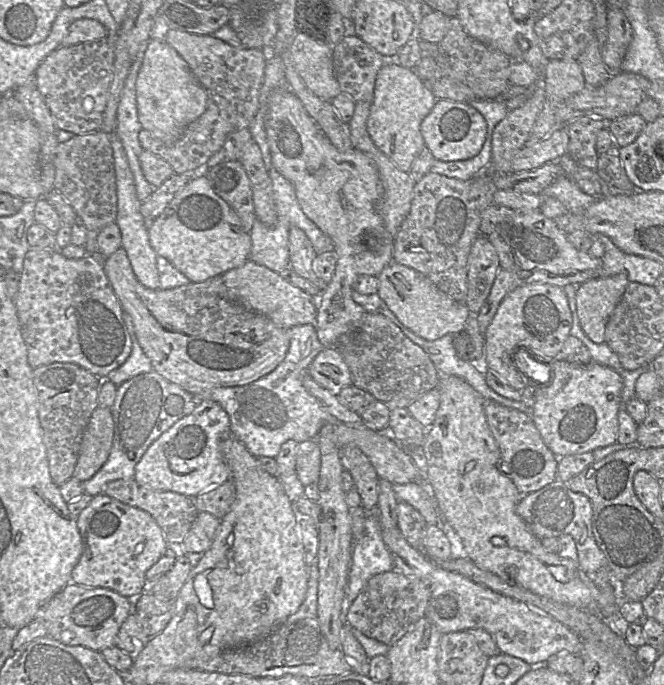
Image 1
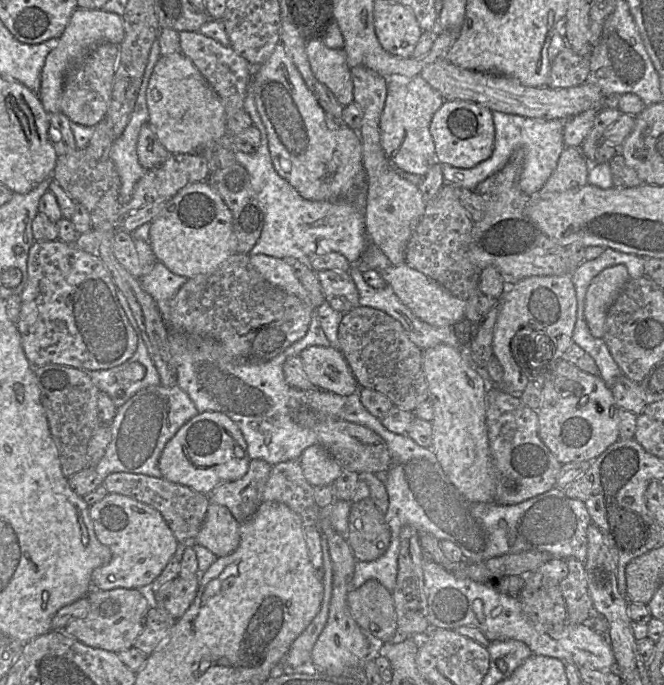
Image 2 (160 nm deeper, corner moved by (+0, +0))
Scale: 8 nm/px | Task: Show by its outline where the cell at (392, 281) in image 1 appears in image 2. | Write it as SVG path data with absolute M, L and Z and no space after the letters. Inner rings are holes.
M406 263L391 265L383 270L377 270L413 314L423 322L434 327L452 326L465 317L466 300L454 296L442 285L427 277Z

